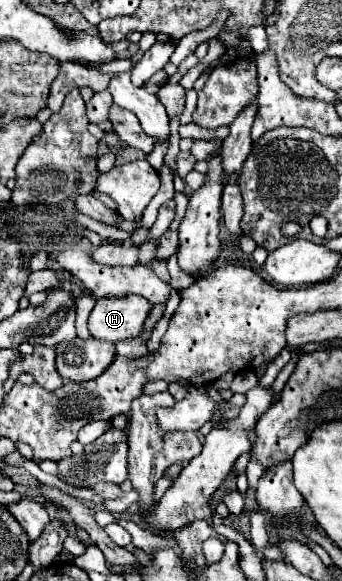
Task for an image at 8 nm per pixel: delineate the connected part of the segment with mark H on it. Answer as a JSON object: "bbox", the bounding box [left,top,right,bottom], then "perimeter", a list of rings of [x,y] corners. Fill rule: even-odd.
{"bbox":[88,298,150,342],"perimeter":[[[102,298],[96,300],[88,318],[90,336],[106,342],[136,338],[148,318],[150,304],[144,298]]]}

